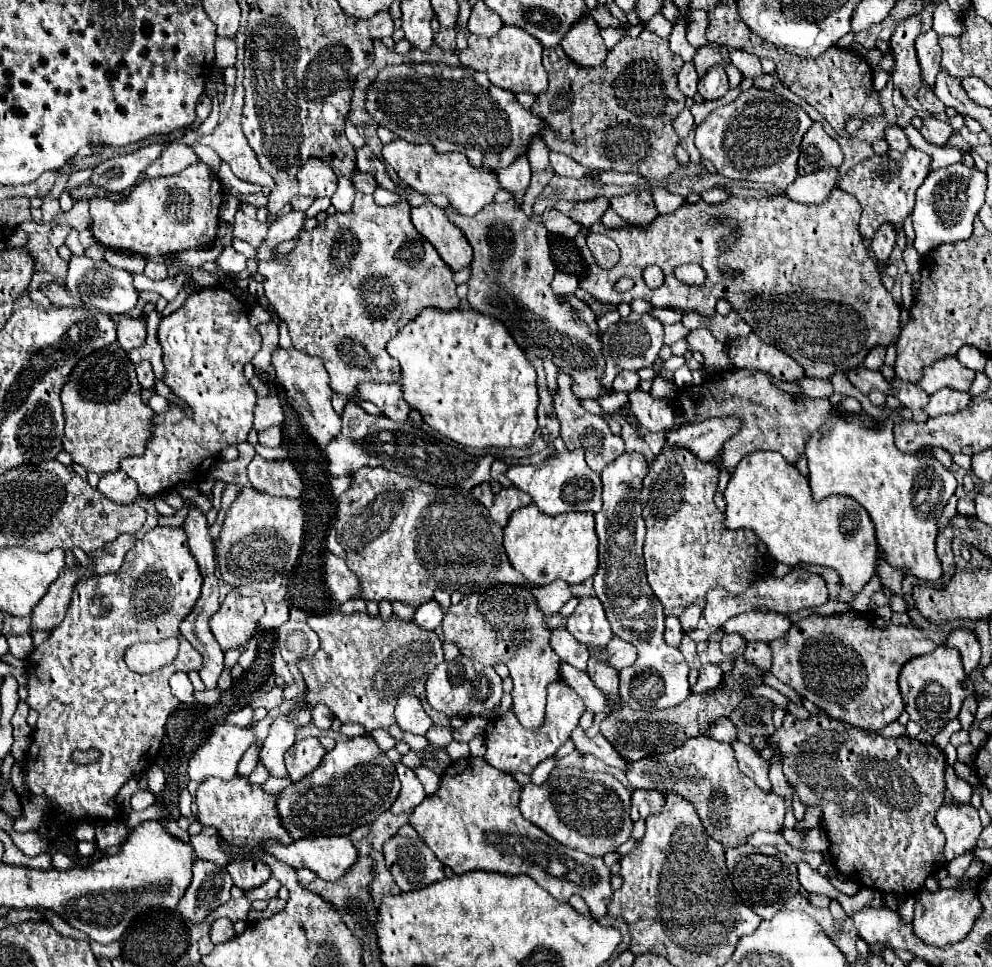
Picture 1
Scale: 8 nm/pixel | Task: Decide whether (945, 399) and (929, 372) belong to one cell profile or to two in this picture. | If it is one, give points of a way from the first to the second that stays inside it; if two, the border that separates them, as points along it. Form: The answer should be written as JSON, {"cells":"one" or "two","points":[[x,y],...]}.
{"cells":"two","points":[[930,396],[944,388],[968,392]]}

